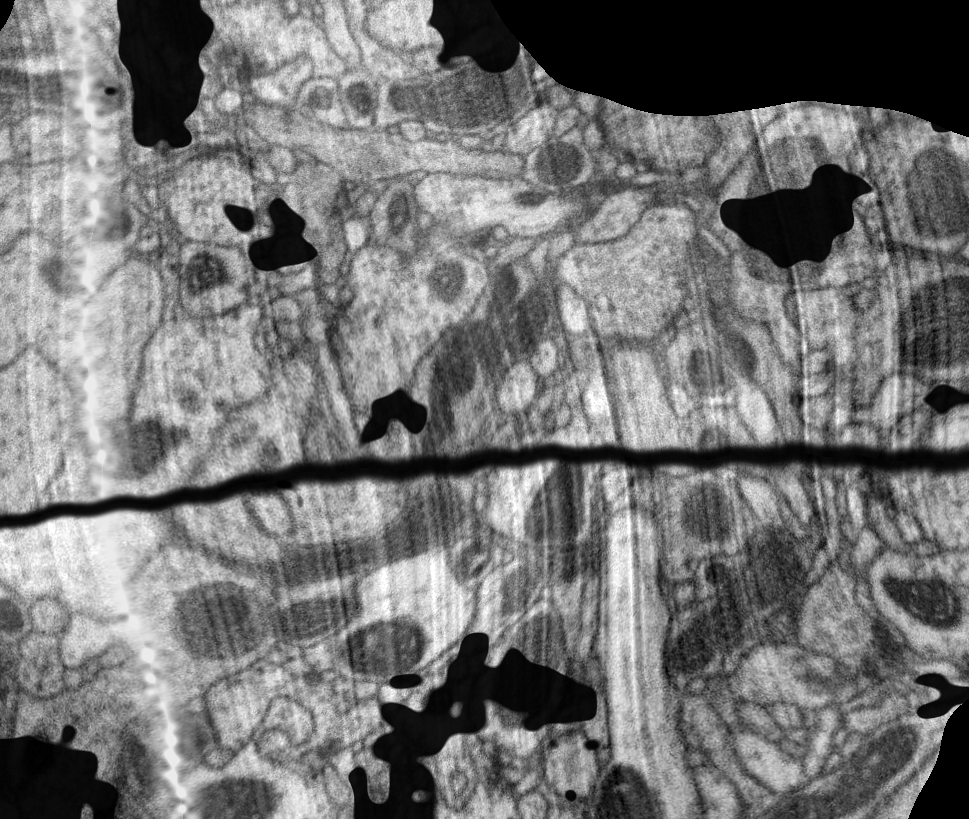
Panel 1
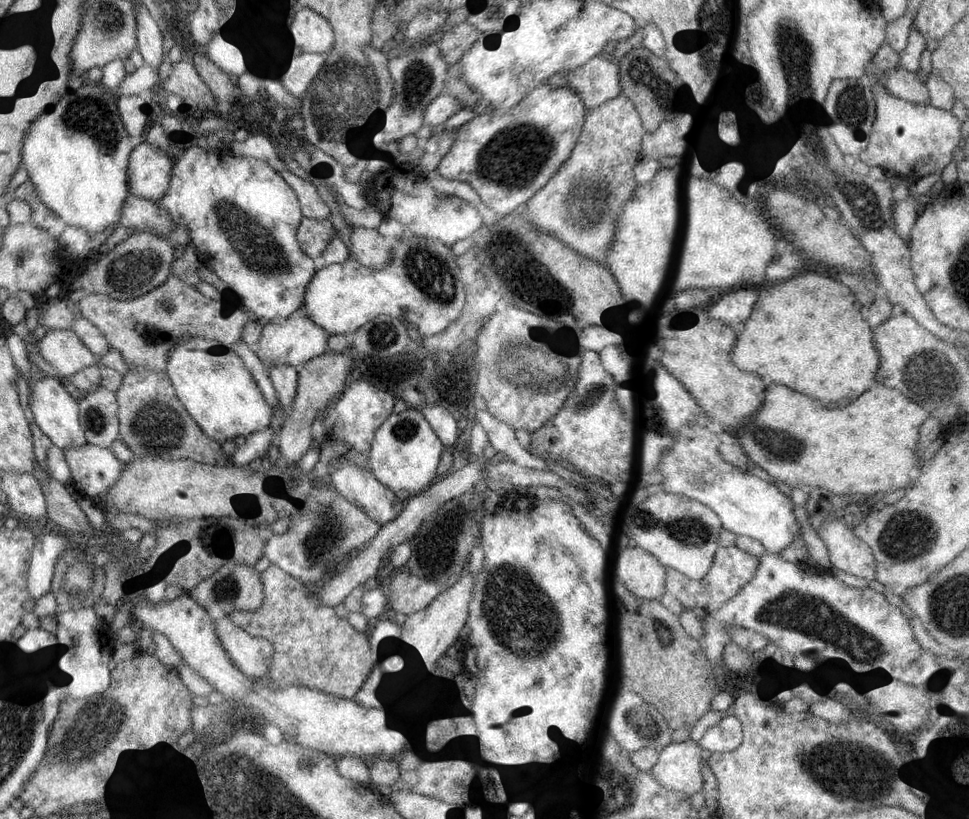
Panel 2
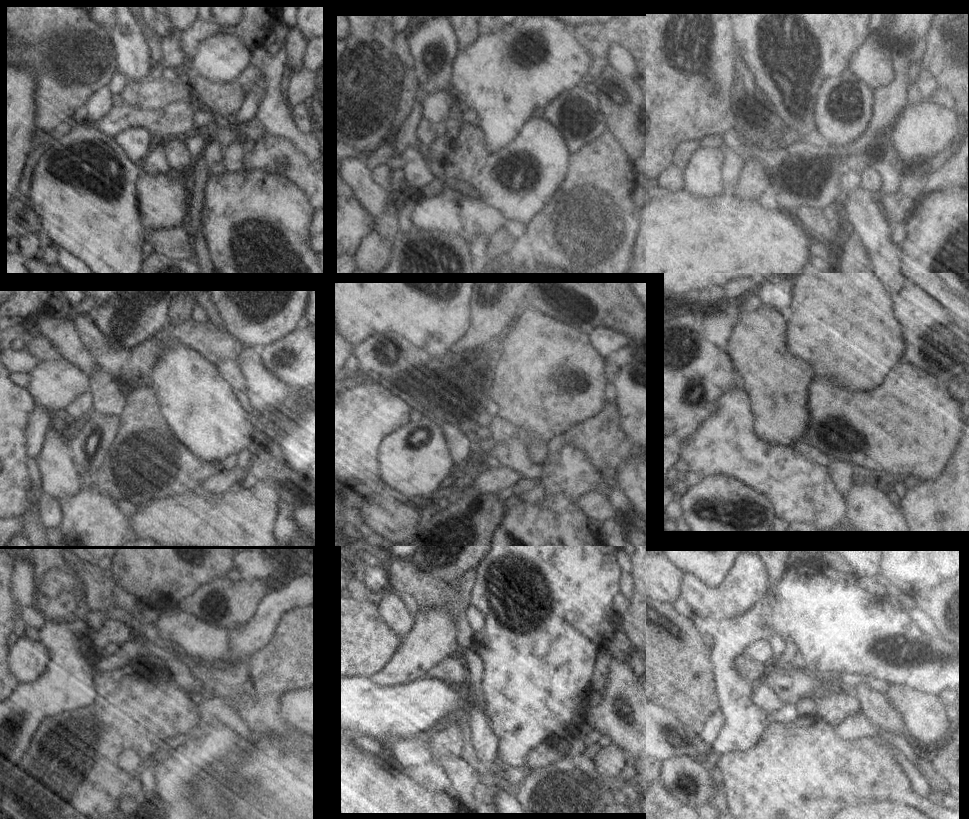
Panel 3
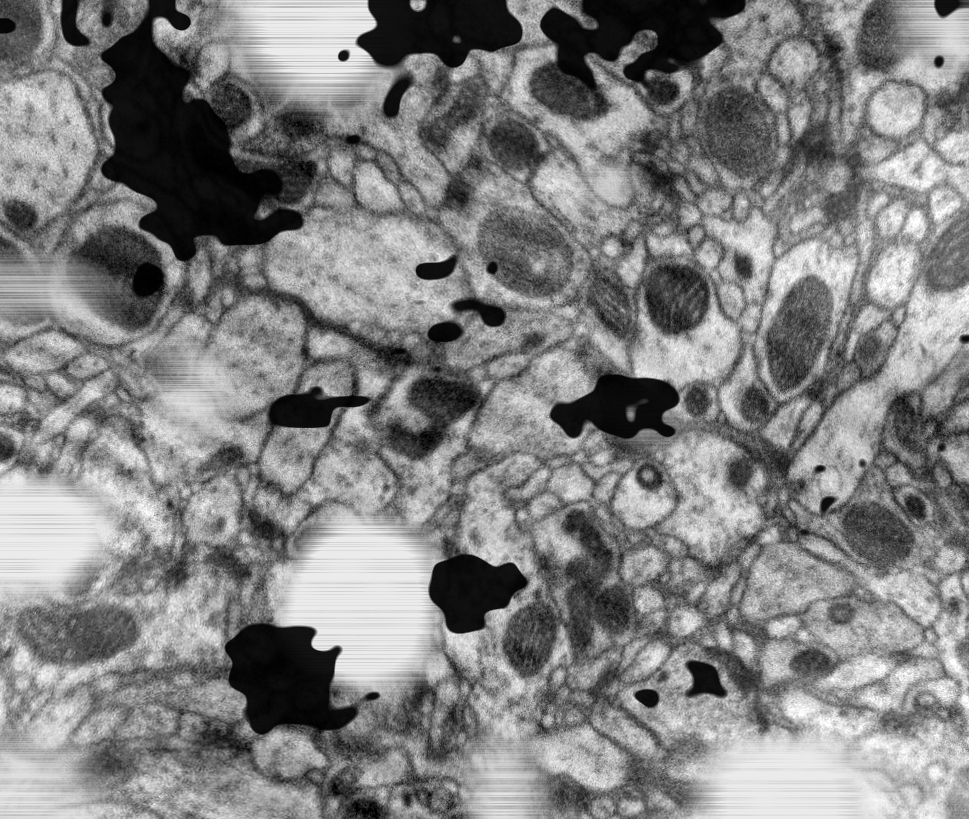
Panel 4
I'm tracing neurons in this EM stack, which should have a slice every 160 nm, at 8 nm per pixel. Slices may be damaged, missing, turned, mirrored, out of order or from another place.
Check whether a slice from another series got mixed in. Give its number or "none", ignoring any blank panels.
none

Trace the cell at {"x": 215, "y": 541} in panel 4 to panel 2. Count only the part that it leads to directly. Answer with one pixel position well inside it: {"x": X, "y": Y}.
{"x": 849, "y": 554}

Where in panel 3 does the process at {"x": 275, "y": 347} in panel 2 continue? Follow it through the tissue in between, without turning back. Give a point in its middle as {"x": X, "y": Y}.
{"x": 299, "y": 360}

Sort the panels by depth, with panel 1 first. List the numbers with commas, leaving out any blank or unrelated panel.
1, 4, 3, 2

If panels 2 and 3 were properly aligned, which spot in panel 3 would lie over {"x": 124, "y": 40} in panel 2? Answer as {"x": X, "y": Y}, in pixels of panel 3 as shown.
{"x": 110, "y": 73}

